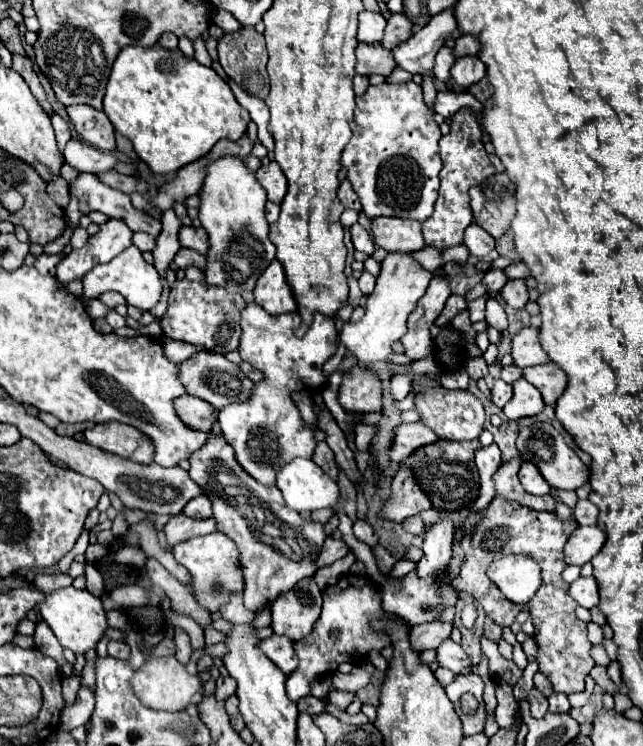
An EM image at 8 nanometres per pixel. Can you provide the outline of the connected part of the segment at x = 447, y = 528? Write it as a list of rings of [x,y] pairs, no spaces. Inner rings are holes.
[[[440,518],[432,526],[428,526],[428,530],[424,534],[424,544],[422,544],[424,556],[416,564],[416,572],[420,574],[420,578],[424,578],[424,576],[432,574],[436,568],[444,568],[448,564],[452,534],[454,534],[452,520]]]

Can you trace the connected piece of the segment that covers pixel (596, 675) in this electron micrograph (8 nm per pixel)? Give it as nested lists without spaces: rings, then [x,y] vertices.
[[[594,666],[594,668],[590,670],[590,678],[594,678],[594,682],[596,682],[600,688],[604,688],[604,692],[618,694],[618,688],[616,688],[616,684],[608,678],[604,666]]]

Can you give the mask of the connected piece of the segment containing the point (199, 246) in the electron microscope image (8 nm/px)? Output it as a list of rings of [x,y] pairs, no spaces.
[[[182,226],[180,230],[180,244],[184,248],[192,248],[198,250],[200,254],[208,252],[208,234],[202,228],[194,228],[194,226]]]

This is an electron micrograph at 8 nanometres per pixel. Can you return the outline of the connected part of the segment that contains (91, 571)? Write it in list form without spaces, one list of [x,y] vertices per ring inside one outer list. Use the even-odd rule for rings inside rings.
[[[86,560],[84,562],[84,566],[86,566],[86,590],[90,592],[90,594],[94,594],[94,596],[100,596],[102,594],[102,588],[104,588],[104,584],[102,584],[102,576],[100,576],[100,572]]]

